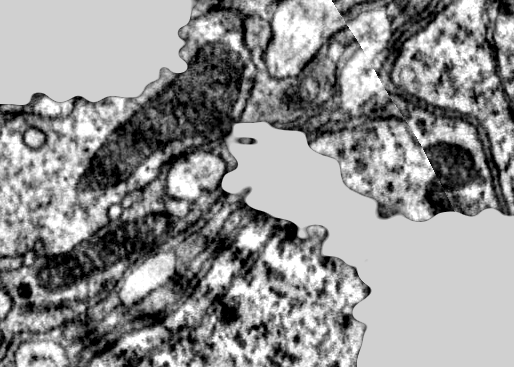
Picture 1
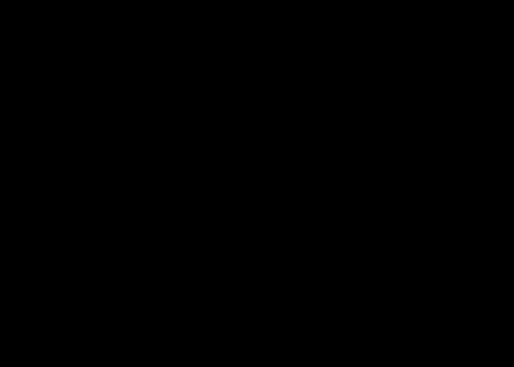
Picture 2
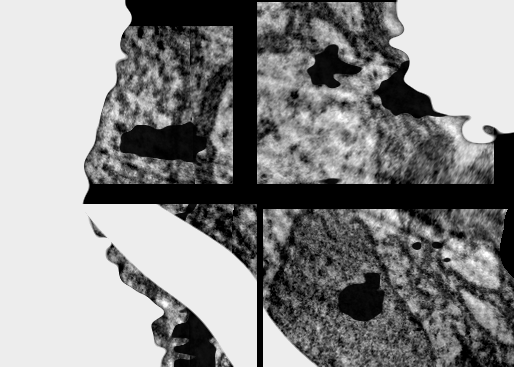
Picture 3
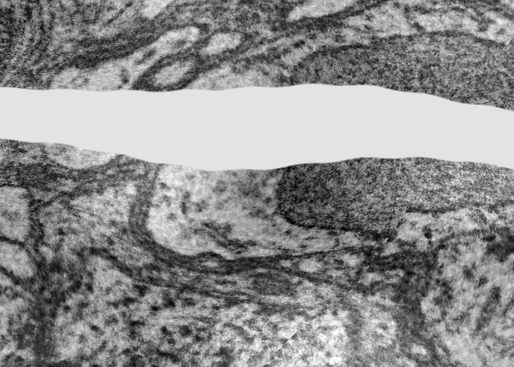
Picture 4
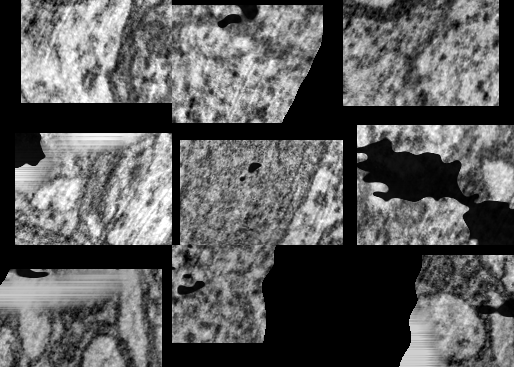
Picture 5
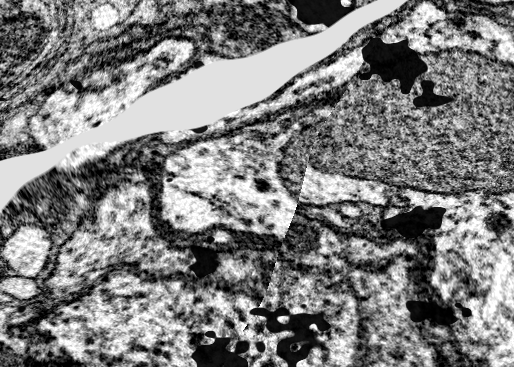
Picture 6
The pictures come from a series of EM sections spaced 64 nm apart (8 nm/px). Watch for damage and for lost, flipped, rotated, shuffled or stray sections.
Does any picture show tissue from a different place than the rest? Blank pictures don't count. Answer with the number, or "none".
1

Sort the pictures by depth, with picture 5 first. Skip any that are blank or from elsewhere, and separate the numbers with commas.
5, 6, 4, 3

